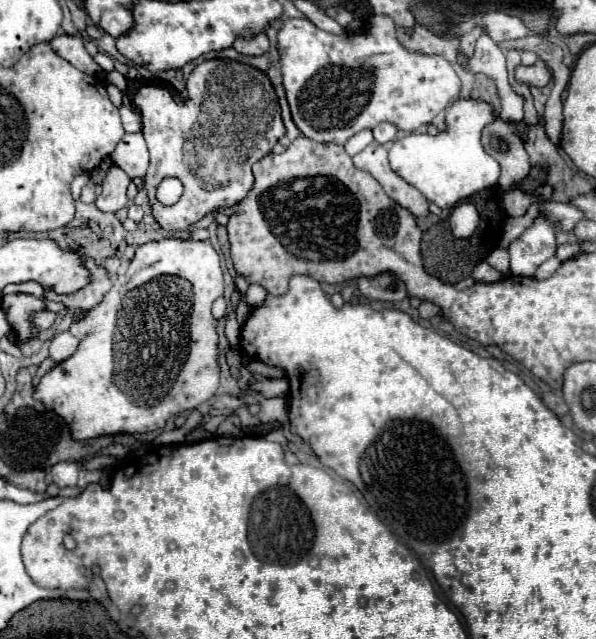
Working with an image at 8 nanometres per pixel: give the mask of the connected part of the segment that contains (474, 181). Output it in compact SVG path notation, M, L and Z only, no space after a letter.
M459 99L447 109L447 129L443 133L437 137L427 133L409 133L397 139L389 149L389 165L401 179L417 187L427 201L441 209L453 209L459 201L493 187L499 179L499 163L487 155L481 145L481 131L491 121L493 113L485 101Z

